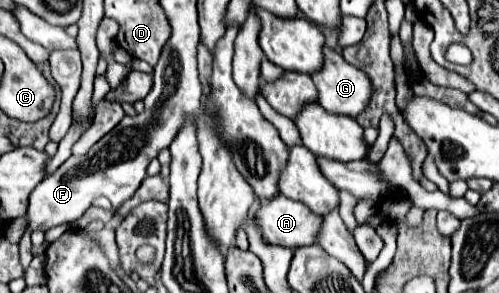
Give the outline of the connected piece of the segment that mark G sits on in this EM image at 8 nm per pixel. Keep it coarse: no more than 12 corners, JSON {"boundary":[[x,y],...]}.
{"boundary":[[323,47],[311,75],[319,105],[355,117],[371,83],[341,53]]}

